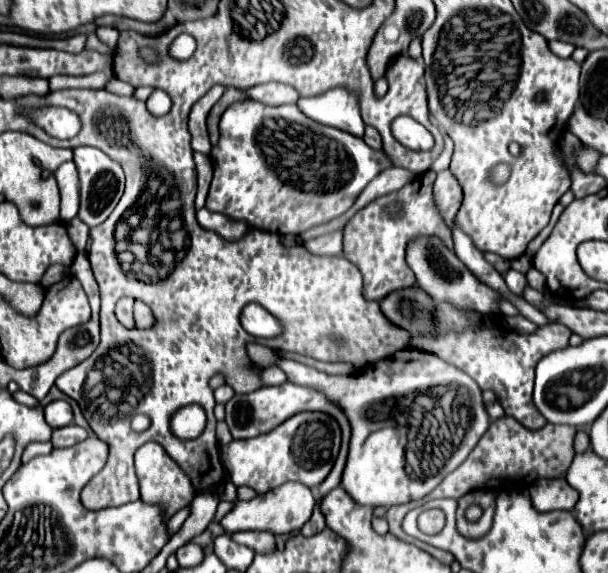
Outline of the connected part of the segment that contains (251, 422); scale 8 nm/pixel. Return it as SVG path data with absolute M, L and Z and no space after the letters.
M285 382L281 386L263 386L251 394L245 396L233 396L227 404L227 426L231 430L233 440L241 440L241 438L253 438L253 436L261 436L271 432L275 426L283 424L287 418L291 418L297 412L305 412L305 410L319 410L319 412L329 412L343 430L343 436L347 438L347 416L343 412L343 408L339 408L335 402L331 402L323 392L309 388L309 386L299 386L293 382Z

